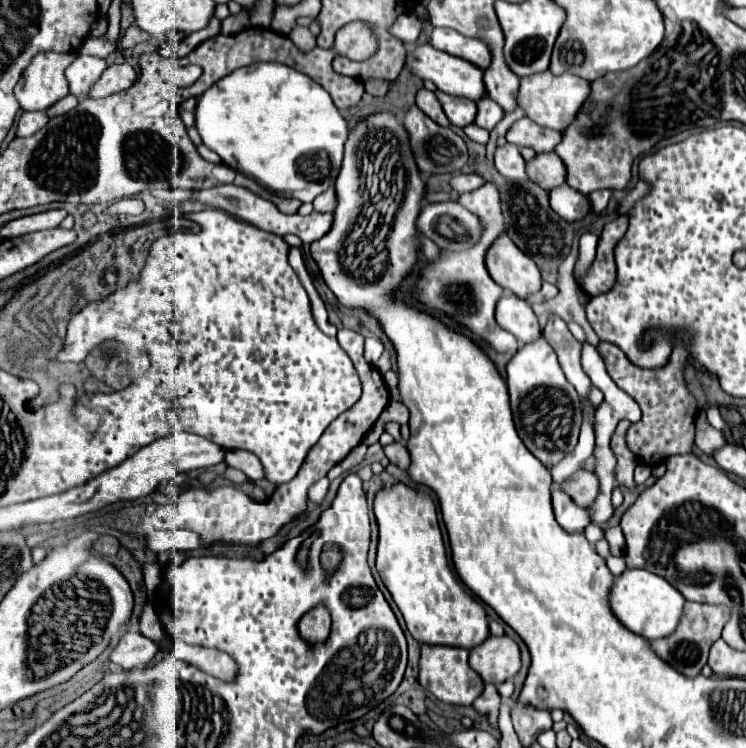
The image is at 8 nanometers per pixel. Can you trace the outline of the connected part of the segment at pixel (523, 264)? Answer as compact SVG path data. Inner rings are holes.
M503 236L503 240L495 240L491 252L487 252L487 270L501 288L523 300L537 294L543 284L537 264L507 236Z

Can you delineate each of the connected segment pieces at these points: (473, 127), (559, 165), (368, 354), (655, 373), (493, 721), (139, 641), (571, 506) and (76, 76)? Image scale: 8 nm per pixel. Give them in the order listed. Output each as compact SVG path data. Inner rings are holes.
M469 124L469 126L465 126L463 132L465 132L471 140L481 142L481 144L487 144L487 140L489 140L489 132L483 130L483 128L479 128L477 124Z
M551 152L551 154L537 154L531 162L527 162L527 174L529 180L539 184L541 188L553 190L567 180L567 168L563 160Z
M365 338L365 360L369 364L375 364L381 354L383 354L383 344L377 338Z
M599 342L597 350L613 382L641 406L643 418L637 424L631 424L631 428L627 430L627 446L635 452L635 456L641 462L653 466L667 456L689 454L695 444L695 416L699 408L695 396L691 396L685 382L685 356L679 352L679 346L673 350L669 364L659 370L645 370L633 366L621 348L607 342Z
M487 684L483 694L473 702L473 708L485 716L489 720L489 724L499 732L499 724L497 724L497 718L499 718L499 706L501 706L501 696L497 692L497 688L493 684Z
M127 632L117 648L111 652L111 660L119 666L123 666L125 670L131 668L141 668L145 664L149 664L157 652L157 644L149 638L145 638L141 632Z
M553 486L551 496L553 496L553 510L555 510L557 522L567 532L581 532L581 530L585 530L585 526L591 522L589 510L577 506L573 502L573 498L567 492L563 492L559 486Z
M77 56L75 62L67 68L65 76L69 80L69 90L77 98L89 96L93 84L101 78L103 70L107 68L105 60L95 56Z

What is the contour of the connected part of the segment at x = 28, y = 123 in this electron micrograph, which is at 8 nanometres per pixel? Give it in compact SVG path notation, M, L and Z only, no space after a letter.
M23 112L17 126L17 136L27 138L39 132L49 122L49 116L45 112Z

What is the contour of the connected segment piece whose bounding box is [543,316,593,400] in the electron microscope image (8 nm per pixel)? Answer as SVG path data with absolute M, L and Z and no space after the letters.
M557 316L549 318L547 326L543 328L543 338L553 346L555 354L559 356L559 364L561 364L567 380L575 386L581 400L589 400L589 390L593 384L581 366L583 344L573 338L567 324Z

